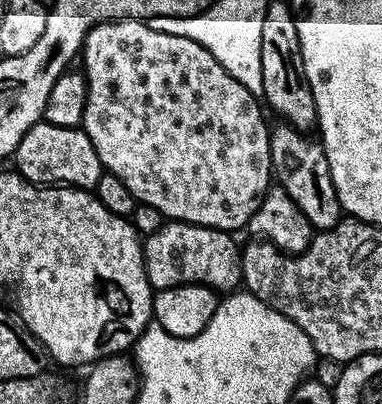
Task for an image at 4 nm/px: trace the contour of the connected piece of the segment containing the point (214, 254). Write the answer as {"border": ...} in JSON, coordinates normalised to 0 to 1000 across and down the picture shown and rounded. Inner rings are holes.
{"border":[[[476,545],[424,552],[414,574],[374,594],[390,705],[419,718],[471,703],[529,703],[579,728],[607,725],[634,700],[631,614],[610,592],[571,564],[482,554]]]}

